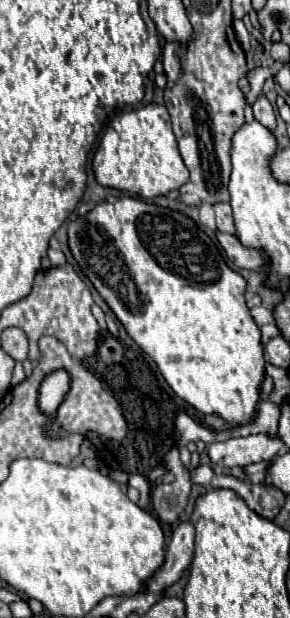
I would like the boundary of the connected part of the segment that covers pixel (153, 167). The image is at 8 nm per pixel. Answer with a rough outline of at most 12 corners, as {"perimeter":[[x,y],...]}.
{"perimeter":[[166,106],[116,112],[94,154],[102,186],[140,198],[180,188]]}

